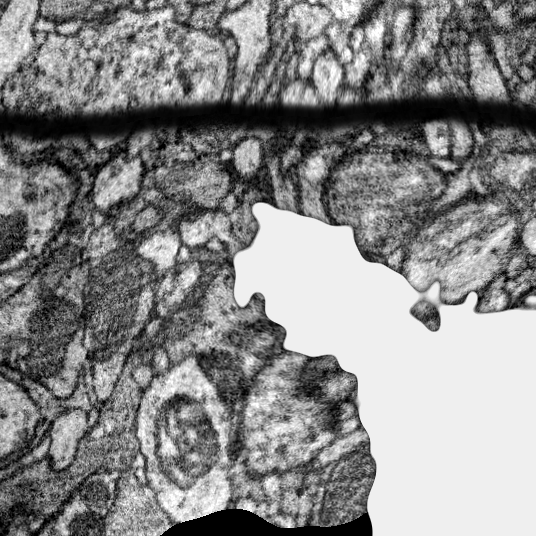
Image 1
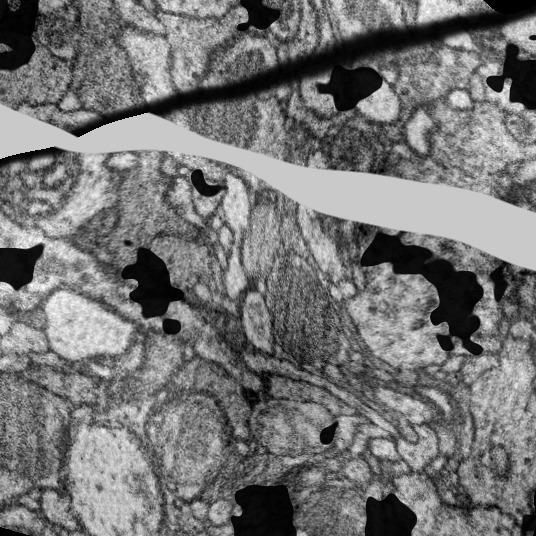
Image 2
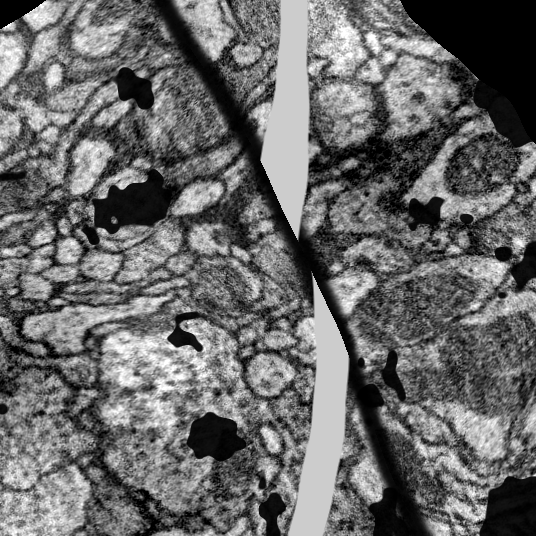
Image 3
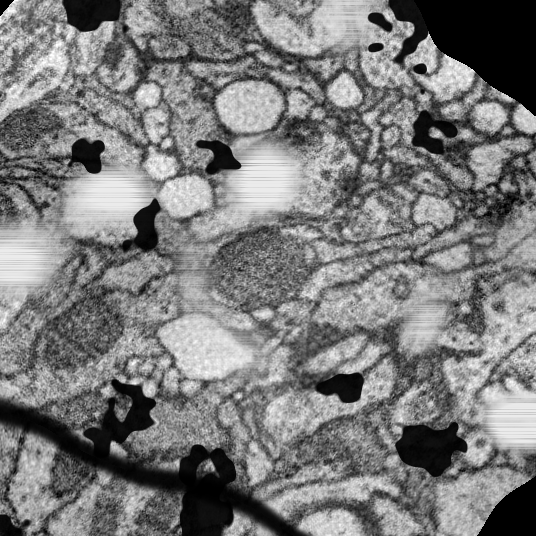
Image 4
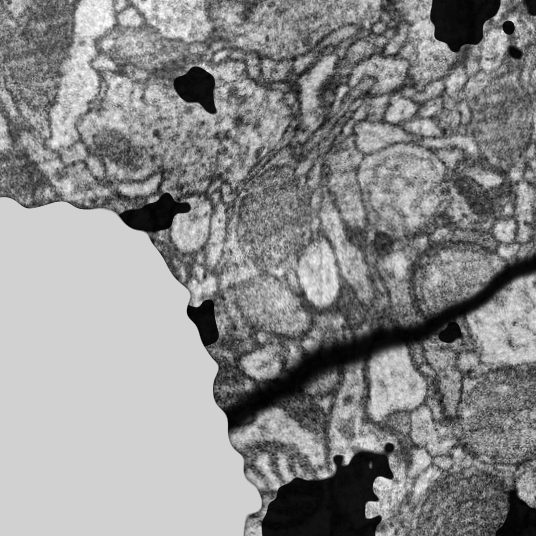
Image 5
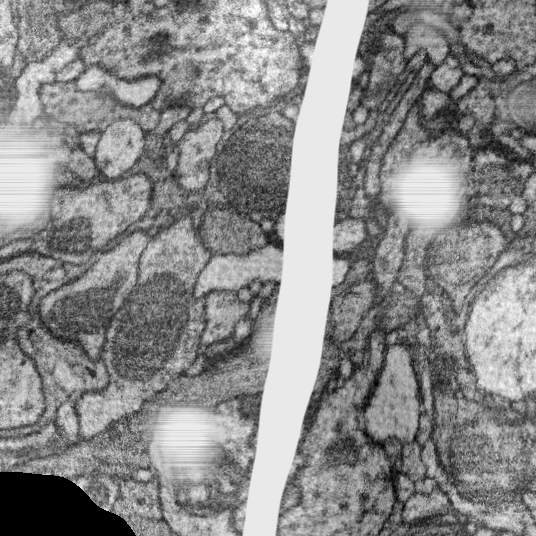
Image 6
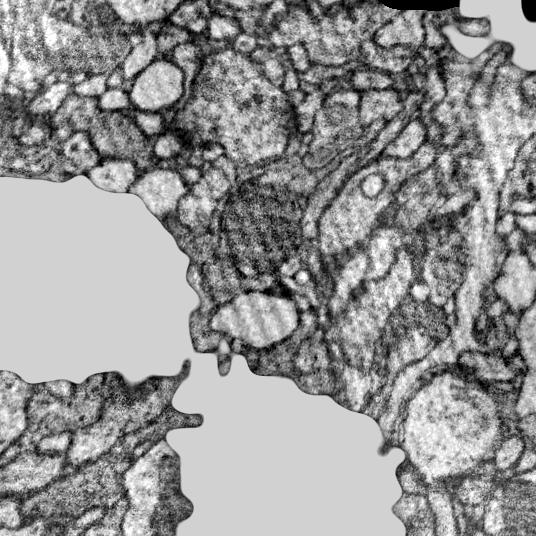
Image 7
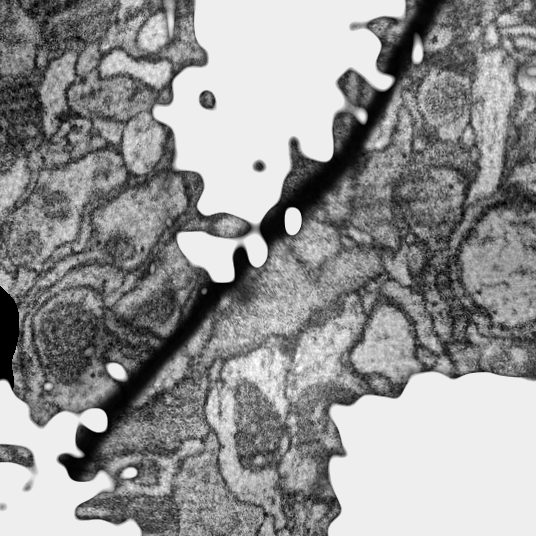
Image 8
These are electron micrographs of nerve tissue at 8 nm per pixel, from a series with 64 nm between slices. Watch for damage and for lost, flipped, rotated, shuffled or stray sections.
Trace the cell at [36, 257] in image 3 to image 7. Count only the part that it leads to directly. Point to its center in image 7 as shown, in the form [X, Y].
[501, 128]

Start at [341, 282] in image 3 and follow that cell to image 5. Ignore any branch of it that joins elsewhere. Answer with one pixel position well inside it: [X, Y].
[260, 367]

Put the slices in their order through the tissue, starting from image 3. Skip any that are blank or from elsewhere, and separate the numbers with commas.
3, 1, 5, 2, 6, 8, 7, 4

